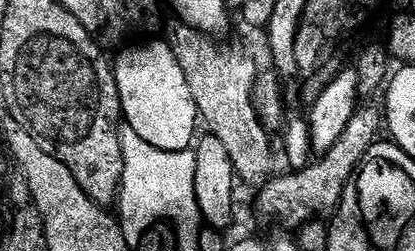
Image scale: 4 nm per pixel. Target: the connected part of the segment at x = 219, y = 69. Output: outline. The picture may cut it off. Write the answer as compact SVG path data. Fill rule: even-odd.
M178 24L171 30L171 35L165 38L173 56L177 56L177 64L181 64L181 72L185 72L185 80L189 80L189 92L193 92L193 100L199 109L200 119L207 122L207 130L213 137L225 144L229 160L235 169L240 183L248 182L254 188L262 187L263 183L272 177L271 171L271 138L268 127L263 125L259 113L255 111L255 83L257 69L251 58L246 58L239 50L222 50L212 35L204 34L202 30L195 30L192 26Z

